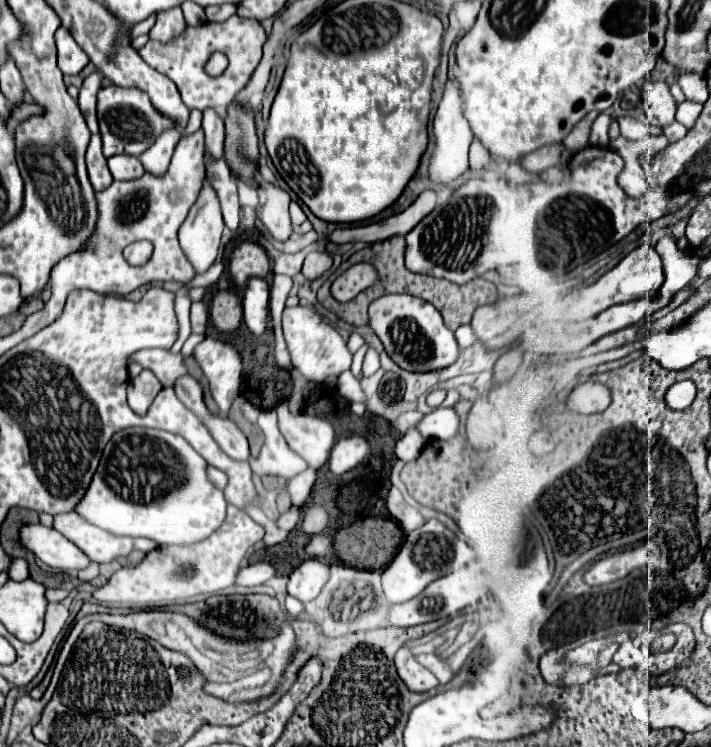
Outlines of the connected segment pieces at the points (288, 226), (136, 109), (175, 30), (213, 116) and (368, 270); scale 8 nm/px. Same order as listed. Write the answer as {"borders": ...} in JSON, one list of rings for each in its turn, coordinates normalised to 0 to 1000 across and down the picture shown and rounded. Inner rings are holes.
{"borders":[[[[366,246],[363,252],[363,278],[360,289],[368,295],[368,300],[377,305],[385,321],[402,324],[411,316],[411,297],[408,297],[408,262],[383,246]]],[[[152,115],[138,123],[138,166],[141,179],[146,190],[146,209],[155,212],[160,206],[200,206],[208,195],[214,195],[217,185],[233,171],[242,171],[242,161],[222,153],[208,126],[188,120],[188,118],[169,118],[169,115]]],[[[239,11],[231,16],[222,16],[219,21],[219,32],[211,40],[211,54],[222,54],[222,56],[242,56],[250,51],[250,46],[259,46],[262,40],[262,29],[259,29],[259,19],[256,11]]],[[[293,145],[284,153],[287,153],[284,174],[290,179],[290,195],[293,195],[293,201],[301,212],[309,212],[312,198],[315,198],[315,158],[312,158],[312,150]]],[[[498,353],[467,378],[467,396],[475,404],[489,404],[529,378],[529,359],[523,353]]]]}

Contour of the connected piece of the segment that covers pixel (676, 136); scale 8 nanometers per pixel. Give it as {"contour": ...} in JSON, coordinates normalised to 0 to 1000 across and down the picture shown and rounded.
{"contour":[[[945,163],[942,169],[934,171],[934,182],[937,182],[942,190],[954,190],[954,187],[959,187],[965,177],[968,177],[965,169],[959,169],[956,163]]]}

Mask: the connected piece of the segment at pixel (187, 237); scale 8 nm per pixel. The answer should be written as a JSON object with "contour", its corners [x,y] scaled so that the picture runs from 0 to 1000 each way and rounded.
{"contour":[[[287,241],[287,252],[278,268],[250,311],[253,329],[276,367],[287,367],[301,353],[309,332],[312,305],[315,297],[307,265],[295,246]]]}

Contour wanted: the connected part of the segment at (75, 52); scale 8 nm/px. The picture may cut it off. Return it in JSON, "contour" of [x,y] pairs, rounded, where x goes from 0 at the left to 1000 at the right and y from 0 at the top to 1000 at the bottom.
{"contour":[[[82,37],[79,43],[79,62],[82,62],[82,91],[90,99],[110,99],[127,80],[124,75],[113,67],[113,62],[107,62],[104,51],[96,46],[96,40]]]}

